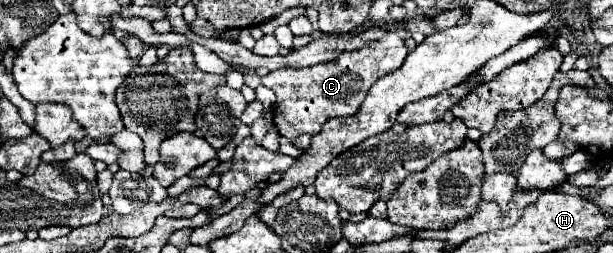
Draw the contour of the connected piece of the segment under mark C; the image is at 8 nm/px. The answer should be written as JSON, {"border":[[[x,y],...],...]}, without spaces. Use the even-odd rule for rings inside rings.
{"border":[[[388,31],[386,37],[378,43],[374,41],[374,45],[368,45],[356,53],[342,53],[340,61],[328,61],[302,69],[278,69],[268,73],[266,77],[262,77],[262,83],[276,95],[274,125],[278,133],[294,141],[302,133],[320,133],[322,125],[328,119],[354,115],[360,109],[372,83],[382,75],[398,69],[404,63],[406,55],[408,49],[404,41],[396,33]]]}

